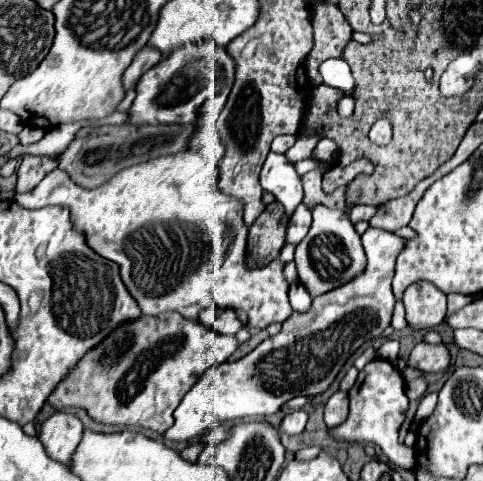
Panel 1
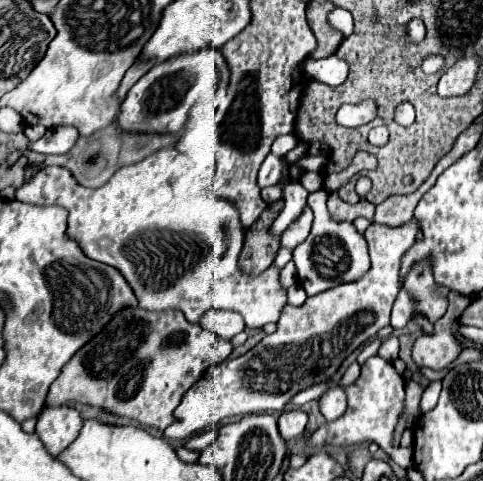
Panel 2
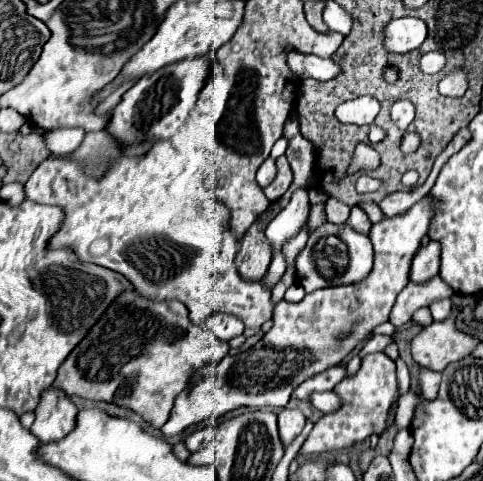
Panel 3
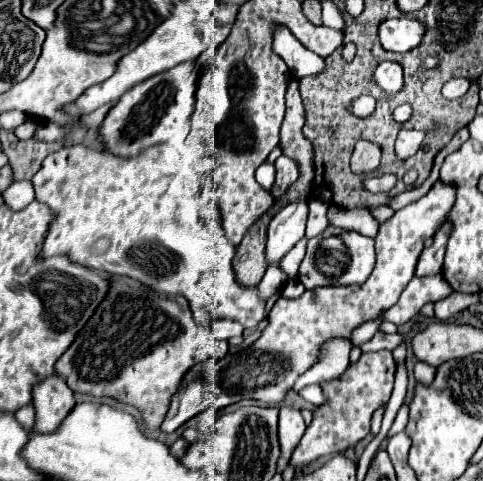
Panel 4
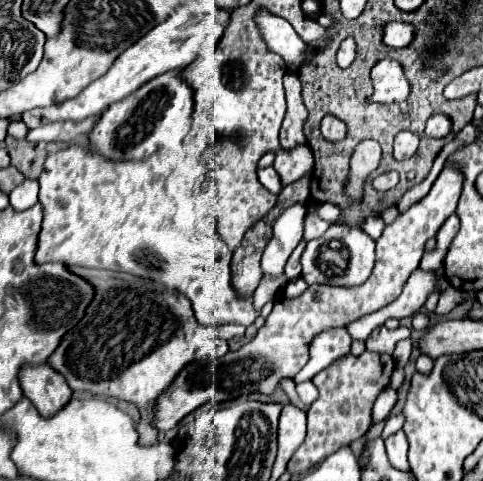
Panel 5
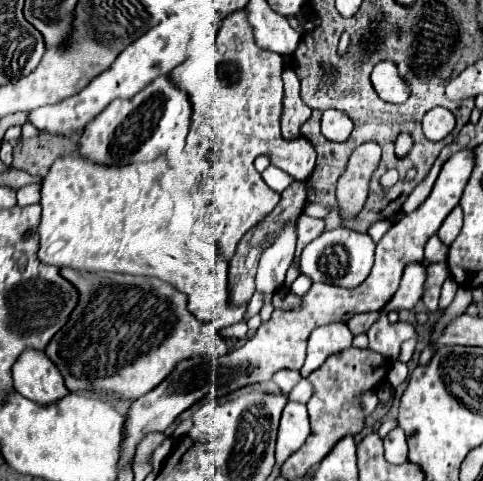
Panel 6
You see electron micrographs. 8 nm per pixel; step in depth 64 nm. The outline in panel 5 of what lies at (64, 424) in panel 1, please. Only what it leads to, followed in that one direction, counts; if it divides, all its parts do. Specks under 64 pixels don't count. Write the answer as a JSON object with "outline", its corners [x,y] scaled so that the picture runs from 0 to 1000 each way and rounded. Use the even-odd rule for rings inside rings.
{"outline":[[[104,761],[66,769],[50,765],[50,782],[41,782],[41,794],[50,798],[50,823],[91,869],[108,869],[149,832],[145,802]]]}

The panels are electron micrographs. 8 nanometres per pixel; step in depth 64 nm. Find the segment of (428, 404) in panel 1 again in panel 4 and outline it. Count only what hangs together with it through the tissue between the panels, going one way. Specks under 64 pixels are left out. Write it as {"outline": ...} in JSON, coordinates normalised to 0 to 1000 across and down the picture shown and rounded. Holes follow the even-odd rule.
{"outline":[[[865,753],[861,765],[857,765],[861,790],[865,790],[870,798],[878,798],[878,802],[890,802],[890,798],[899,794],[899,778],[903,778],[903,765],[894,765],[894,761],[878,757],[878,753]]]}

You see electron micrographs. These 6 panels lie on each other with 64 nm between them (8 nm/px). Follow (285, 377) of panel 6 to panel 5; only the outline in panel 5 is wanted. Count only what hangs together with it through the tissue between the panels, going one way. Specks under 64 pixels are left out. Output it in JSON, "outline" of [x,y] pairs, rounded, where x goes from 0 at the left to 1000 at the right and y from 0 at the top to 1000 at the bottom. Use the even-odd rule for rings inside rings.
{"outline":[[[588,786],[580,792],[580,807],[594,819],[600,830],[600,836],[627,852],[631,859],[638,854],[638,844],[625,838],[615,815],[613,798],[607,788]]]}

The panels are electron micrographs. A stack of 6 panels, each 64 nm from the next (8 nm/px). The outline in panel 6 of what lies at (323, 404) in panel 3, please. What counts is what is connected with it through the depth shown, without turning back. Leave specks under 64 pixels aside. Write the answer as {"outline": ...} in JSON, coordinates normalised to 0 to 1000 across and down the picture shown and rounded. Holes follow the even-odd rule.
{"outline":[[[621,790],[621,794],[609,802],[609,811],[600,815],[596,827],[634,840],[634,836],[642,832],[642,823],[646,823],[646,798],[638,798],[638,790]]]}

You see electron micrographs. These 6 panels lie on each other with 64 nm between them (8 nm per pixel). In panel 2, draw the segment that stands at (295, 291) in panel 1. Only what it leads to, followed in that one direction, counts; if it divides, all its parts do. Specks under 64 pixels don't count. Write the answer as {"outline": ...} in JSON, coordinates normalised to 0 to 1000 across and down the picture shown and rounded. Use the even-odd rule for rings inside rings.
{"outline":[[[609,590],[609,595],[600,595],[596,599],[596,632],[605,632],[605,636],[625,636],[629,628],[634,628],[634,607],[629,607],[629,599],[625,595],[617,595],[617,590]]]}

